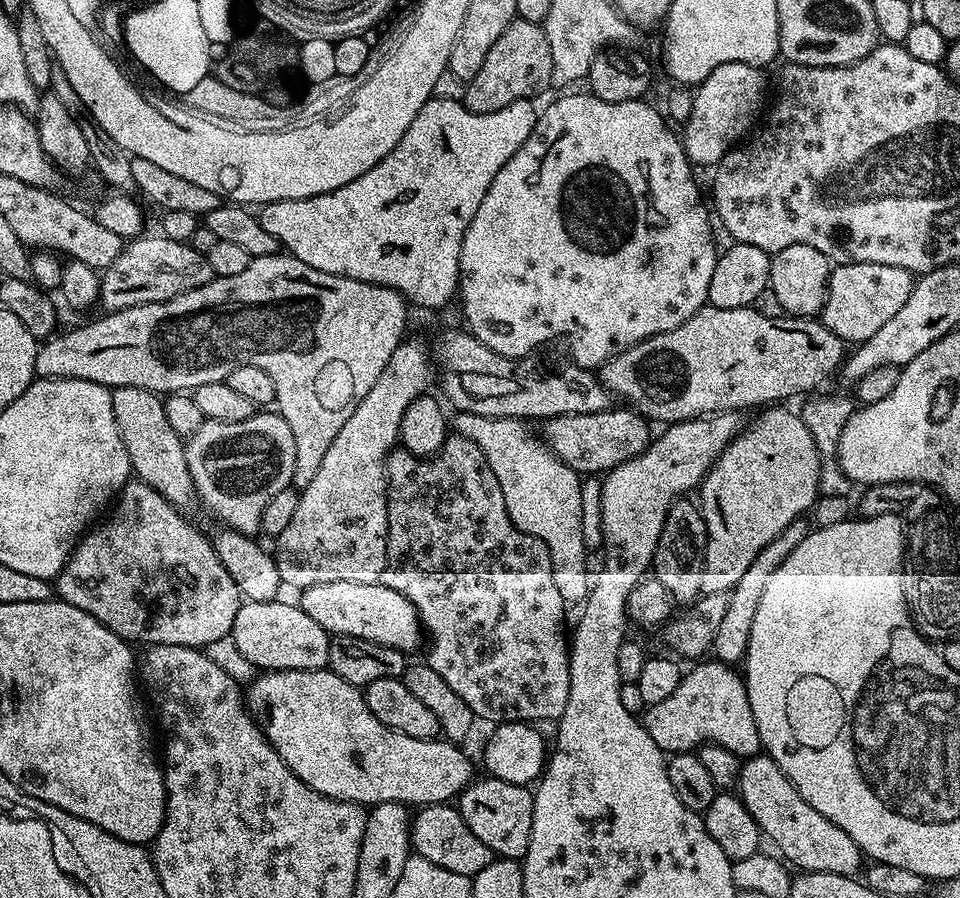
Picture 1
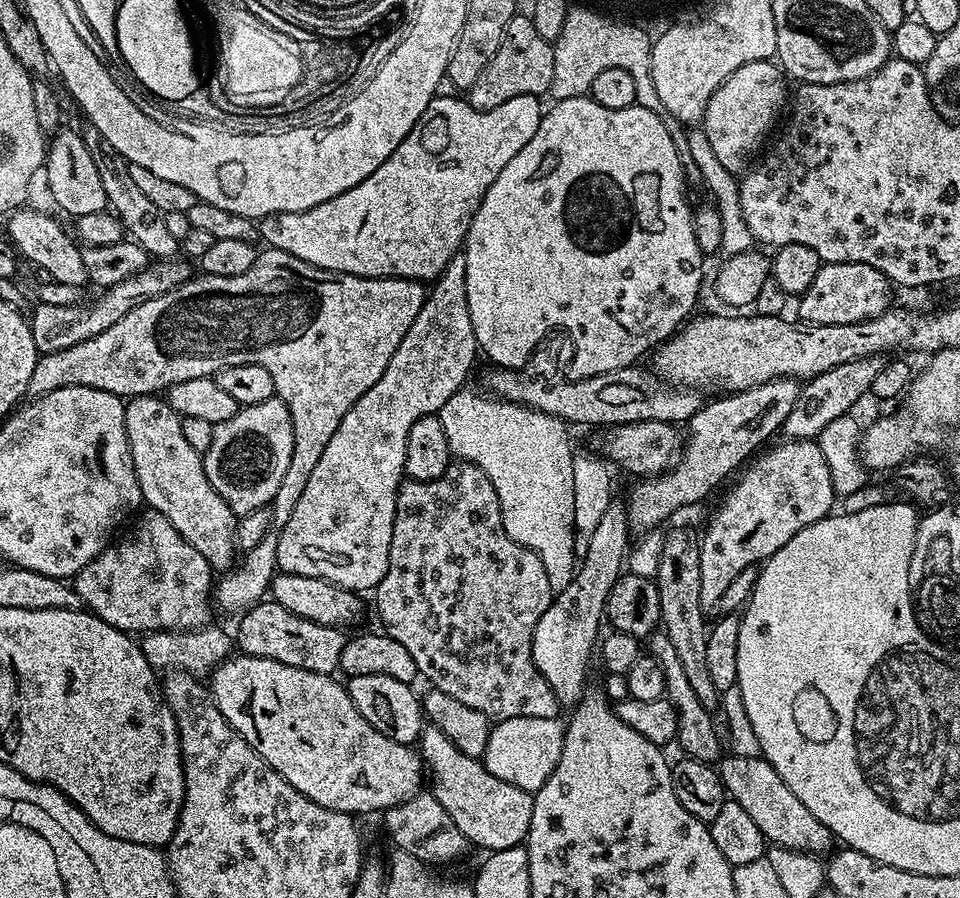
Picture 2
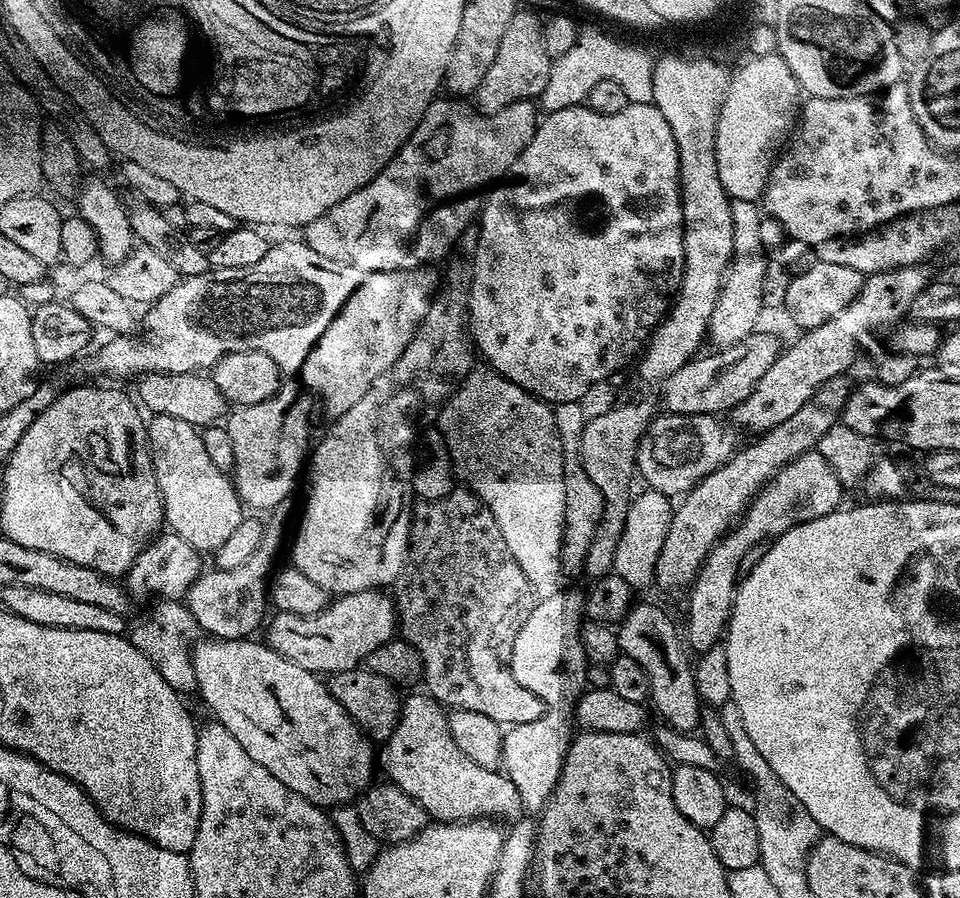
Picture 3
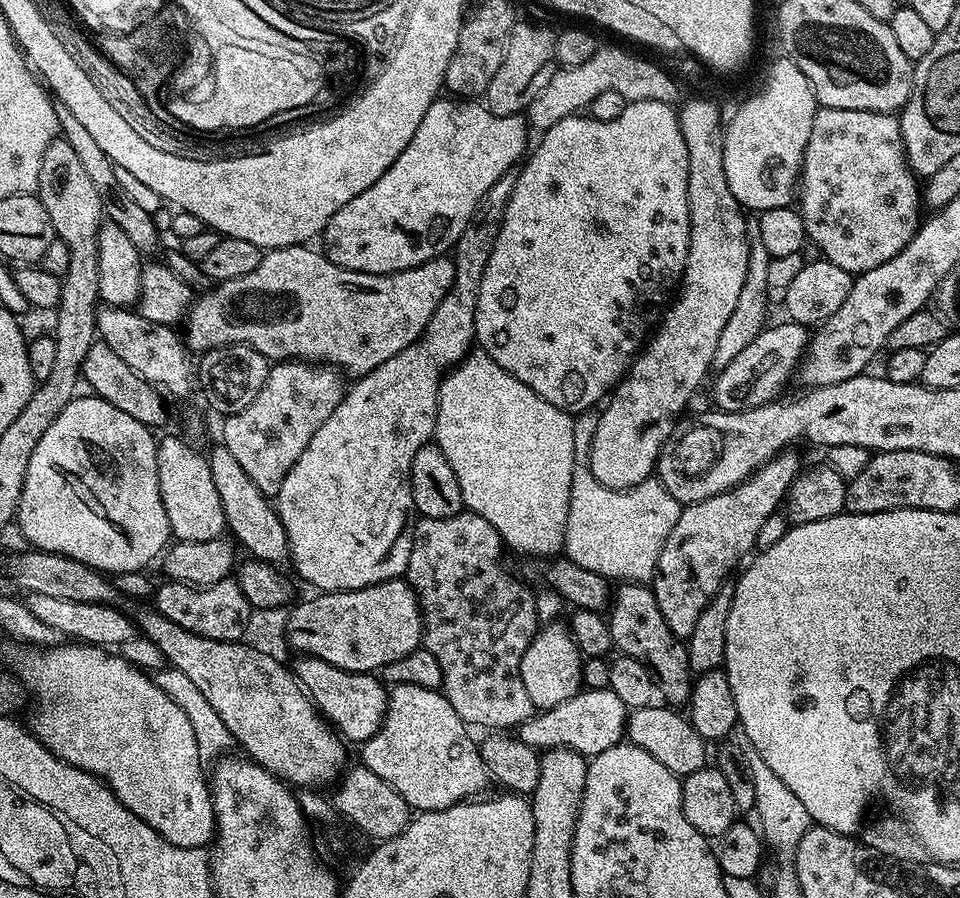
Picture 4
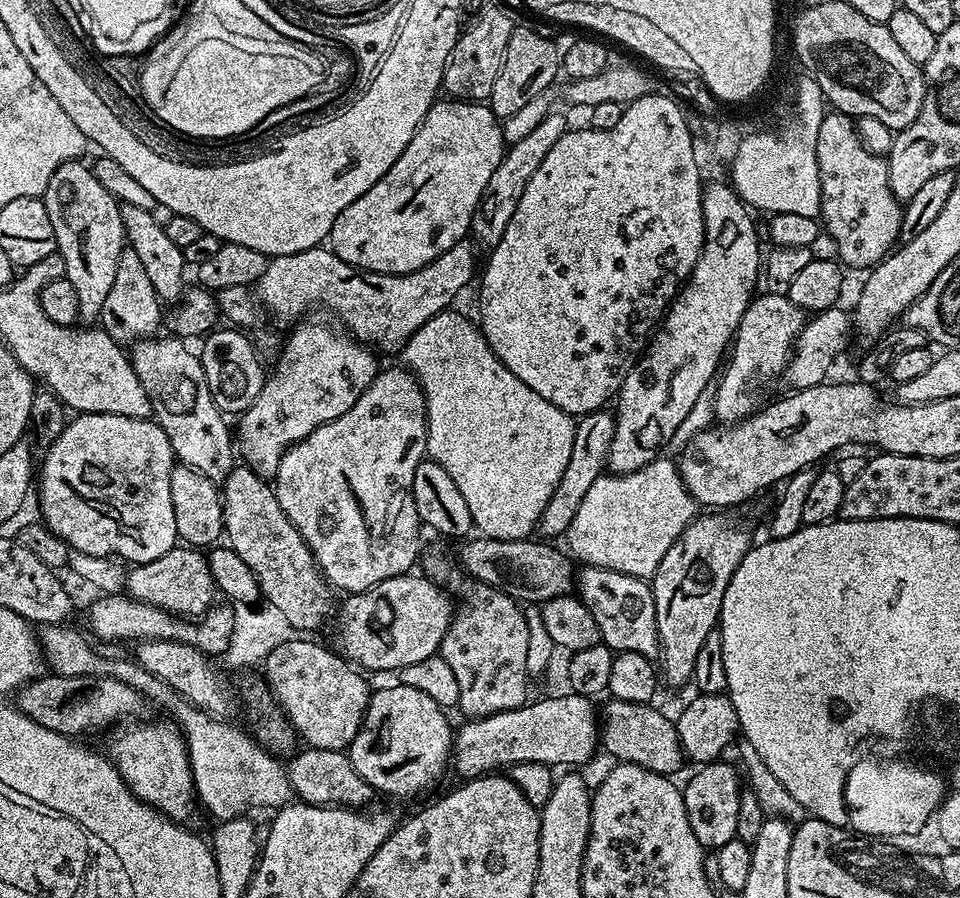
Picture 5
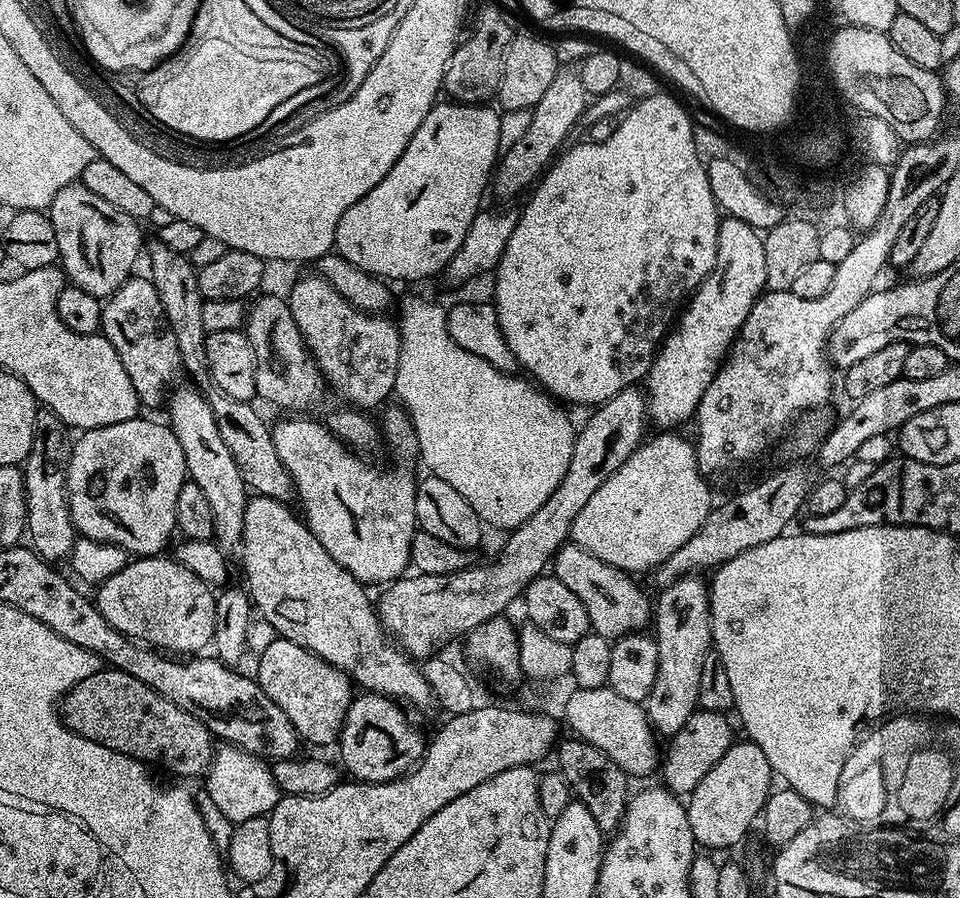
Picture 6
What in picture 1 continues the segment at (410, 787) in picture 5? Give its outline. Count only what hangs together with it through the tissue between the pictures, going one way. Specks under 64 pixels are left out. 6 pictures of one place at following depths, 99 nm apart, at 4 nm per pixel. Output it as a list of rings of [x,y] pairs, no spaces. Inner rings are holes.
[[[495,778],[473,779],[460,793],[458,809],[466,826],[484,842],[497,857],[523,861],[530,846],[530,834],[534,826],[534,795],[531,787],[512,784],[508,780]]]

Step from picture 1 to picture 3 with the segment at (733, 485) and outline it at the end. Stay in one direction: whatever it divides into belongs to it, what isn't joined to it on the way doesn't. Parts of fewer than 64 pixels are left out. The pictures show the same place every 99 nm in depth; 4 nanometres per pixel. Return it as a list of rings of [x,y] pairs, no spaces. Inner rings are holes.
[[[817,450],[796,458],[766,485],[755,503],[749,507],[739,527],[716,545],[691,589],[686,644],[693,653],[708,652],[725,639],[736,601],[736,590],[742,580],[742,558],[746,558],[749,550],[775,540],[794,526],[837,511],[841,507],[840,494],[842,487],[837,474],[834,474],[830,463]]]

